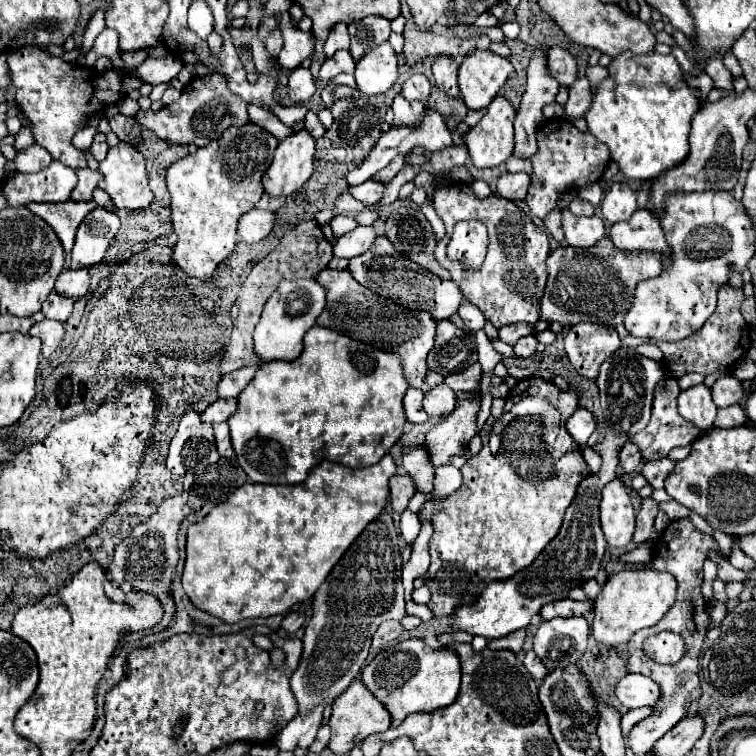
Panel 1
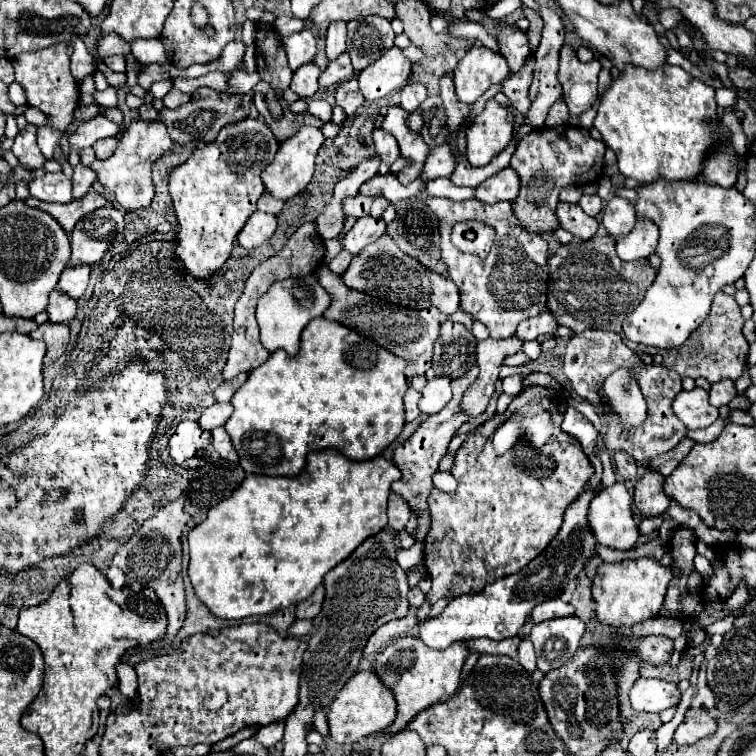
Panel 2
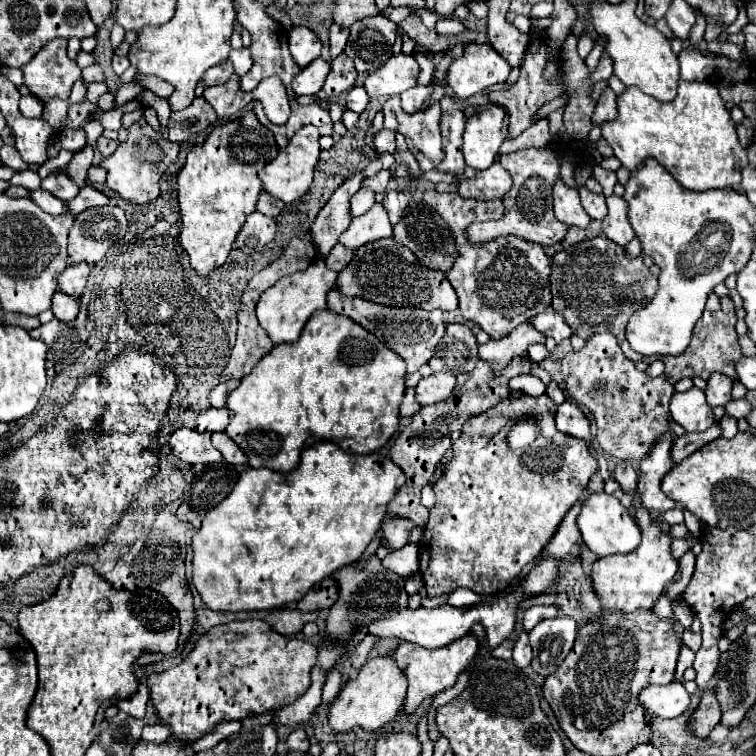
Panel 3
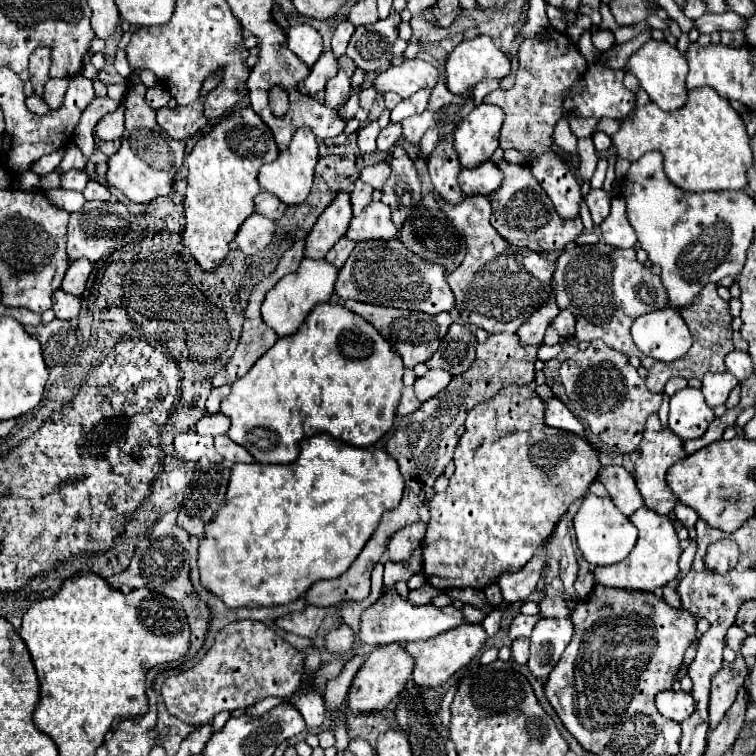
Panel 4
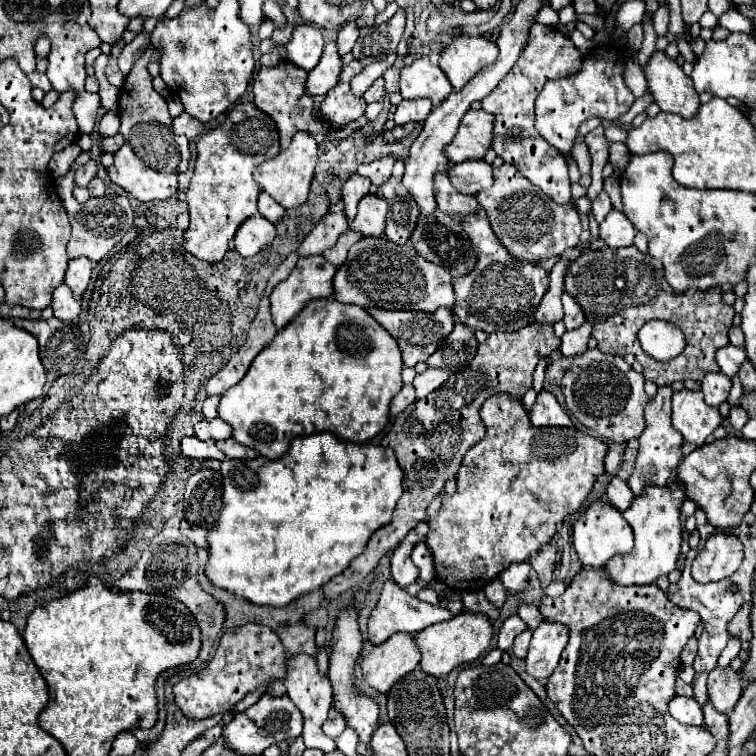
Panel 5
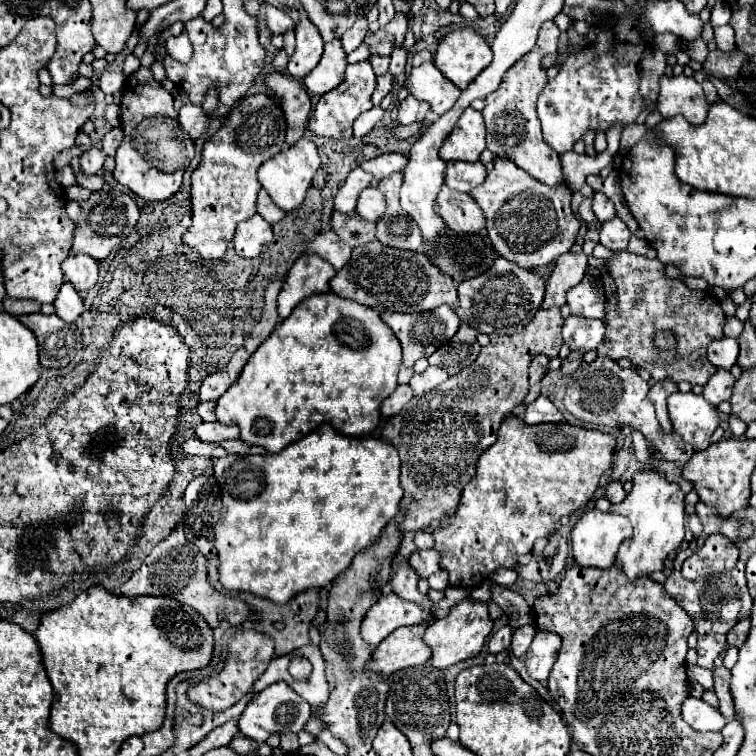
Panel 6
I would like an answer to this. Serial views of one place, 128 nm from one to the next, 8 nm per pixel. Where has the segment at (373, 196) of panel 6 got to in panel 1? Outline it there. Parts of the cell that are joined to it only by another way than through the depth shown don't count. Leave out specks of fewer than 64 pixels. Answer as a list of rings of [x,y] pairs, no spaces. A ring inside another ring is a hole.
[[[358,226],[356,230],[344,234],[334,244],[334,256],[338,258],[354,258],[364,254],[376,240],[376,230],[372,226]]]

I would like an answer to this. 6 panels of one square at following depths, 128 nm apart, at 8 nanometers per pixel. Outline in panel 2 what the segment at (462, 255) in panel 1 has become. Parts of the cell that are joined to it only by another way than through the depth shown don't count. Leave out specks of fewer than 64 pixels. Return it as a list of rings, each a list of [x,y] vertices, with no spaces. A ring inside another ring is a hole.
[[[460,222],[452,228],[452,244],[462,252],[490,252],[494,228],[482,222]]]

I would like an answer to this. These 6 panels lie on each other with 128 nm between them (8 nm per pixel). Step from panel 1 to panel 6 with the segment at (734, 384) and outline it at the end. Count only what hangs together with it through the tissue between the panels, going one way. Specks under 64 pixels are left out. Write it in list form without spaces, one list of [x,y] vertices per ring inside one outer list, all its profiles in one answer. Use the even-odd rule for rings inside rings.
[[[718,370],[718,372],[708,380],[708,384],[704,386],[704,394],[702,394],[702,396],[704,396],[710,404],[718,406],[720,402],[730,400],[734,382],[736,382],[736,380],[734,380],[734,376],[732,376],[728,370]]]

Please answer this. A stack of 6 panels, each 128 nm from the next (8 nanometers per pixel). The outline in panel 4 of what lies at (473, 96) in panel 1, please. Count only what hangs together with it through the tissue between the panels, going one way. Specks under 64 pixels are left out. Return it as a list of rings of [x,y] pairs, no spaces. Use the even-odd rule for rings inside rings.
[[[490,36],[460,42],[446,58],[446,86],[452,94],[464,94],[484,78],[504,78],[510,60]]]

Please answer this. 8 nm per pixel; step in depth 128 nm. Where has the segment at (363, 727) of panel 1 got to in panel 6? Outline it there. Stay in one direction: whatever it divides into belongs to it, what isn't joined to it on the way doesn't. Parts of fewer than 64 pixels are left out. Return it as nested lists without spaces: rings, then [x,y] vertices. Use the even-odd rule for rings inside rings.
[[[434,614],[424,624],[394,630],[374,650],[372,662],[368,662],[368,670],[388,676],[402,668],[426,664],[432,656],[432,650],[424,644],[422,634],[426,632],[426,628],[432,620],[434,620]]]

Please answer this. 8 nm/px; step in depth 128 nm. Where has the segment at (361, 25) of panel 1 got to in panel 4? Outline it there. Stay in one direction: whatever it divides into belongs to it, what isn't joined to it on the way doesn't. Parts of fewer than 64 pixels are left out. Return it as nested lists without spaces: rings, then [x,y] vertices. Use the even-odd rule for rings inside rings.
[[[392,12],[388,18],[376,24],[358,26],[350,38],[346,56],[356,62],[358,68],[366,72],[378,72],[392,60],[392,44],[398,38],[400,14]]]

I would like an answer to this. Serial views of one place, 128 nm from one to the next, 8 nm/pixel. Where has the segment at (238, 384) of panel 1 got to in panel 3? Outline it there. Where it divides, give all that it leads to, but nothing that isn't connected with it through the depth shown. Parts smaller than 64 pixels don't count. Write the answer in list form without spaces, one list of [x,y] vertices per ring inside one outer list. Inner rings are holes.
[[[228,380],[228,382],[222,382],[218,384],[212,392],[210,392],[210,404],[214,408],[220,408],[220,406],[226,406],[226,398],[228,394],[238,386],[238,380]]]

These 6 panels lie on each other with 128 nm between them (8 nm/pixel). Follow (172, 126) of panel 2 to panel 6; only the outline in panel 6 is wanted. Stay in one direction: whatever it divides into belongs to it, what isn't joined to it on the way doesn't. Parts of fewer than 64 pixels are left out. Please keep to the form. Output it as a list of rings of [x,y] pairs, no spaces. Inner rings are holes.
[[[184,104],[178,112],[178,120],[180,120],[182,128],[192,136],[192,140],[206,134],[208,122],[210,122],[208,116],[204,114],[202,106],[198,106],[198,104]]]

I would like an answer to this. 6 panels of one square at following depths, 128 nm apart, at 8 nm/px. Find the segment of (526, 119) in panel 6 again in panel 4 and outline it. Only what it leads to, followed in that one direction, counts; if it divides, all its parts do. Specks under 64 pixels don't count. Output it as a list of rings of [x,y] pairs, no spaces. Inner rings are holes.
[[[548,28],[544,34],[526,38],[518,50],[518,70],[514,86],[508,90],[494,90],[484,96],[486,104],[496,104],[504,110],[504,124],[500,130],[500,148],[514,148],[526,154],[526,166],[540,182],[544,192],[556,206],[562,218],[576,218],[580,212],[580,184],[570,176],[568,164],[552,150],[552,134],[560,116],[560,96],[576,80],[584,76],[588,68],[586,58],[578,52],[578,46],[562,32]]]

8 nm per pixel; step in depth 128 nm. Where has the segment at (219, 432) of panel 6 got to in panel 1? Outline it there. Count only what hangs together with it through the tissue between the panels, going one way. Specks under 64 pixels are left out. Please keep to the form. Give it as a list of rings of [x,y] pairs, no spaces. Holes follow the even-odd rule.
[[[226,398],[226,400],[216,400],[214,404],[210,404],[202,414],[200,418],[204,422],[210,422],[210,424],[216,424],[216,422],[226,422],[234,412],[236,412],[236,398]]]

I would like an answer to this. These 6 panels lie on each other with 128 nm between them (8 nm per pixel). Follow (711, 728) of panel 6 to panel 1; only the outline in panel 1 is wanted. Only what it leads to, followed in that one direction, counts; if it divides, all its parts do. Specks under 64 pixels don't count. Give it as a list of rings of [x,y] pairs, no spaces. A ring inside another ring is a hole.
[[[628,674],[616,686],[616,698],[626,708],[642,708],[642,706],[656,706],[660,700],[660,686],[652,682],[648,676]]]

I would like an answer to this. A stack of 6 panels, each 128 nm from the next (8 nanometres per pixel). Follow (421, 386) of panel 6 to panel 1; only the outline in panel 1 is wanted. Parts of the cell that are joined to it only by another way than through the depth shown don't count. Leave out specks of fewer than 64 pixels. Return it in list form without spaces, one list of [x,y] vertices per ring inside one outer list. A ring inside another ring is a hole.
[[[446,384],[434,386],[424,396],[424,410],[428,416],[446,416],[456,408],[456,394]]]

